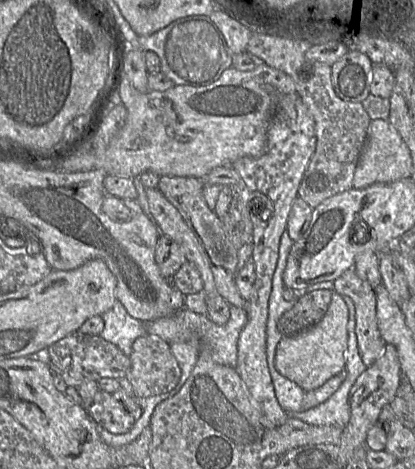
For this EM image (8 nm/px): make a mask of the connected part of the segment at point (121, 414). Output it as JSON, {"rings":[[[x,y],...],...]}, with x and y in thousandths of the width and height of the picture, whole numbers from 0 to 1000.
{"rings":[[[239,834],[210,878],[241,913],[301,923],[337,891],[342,872],[333,861],[294,857],[267,840]]]}

